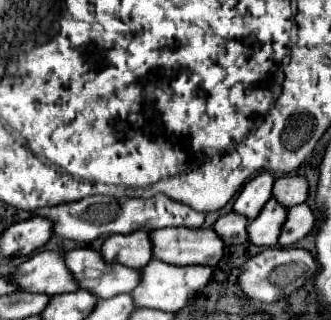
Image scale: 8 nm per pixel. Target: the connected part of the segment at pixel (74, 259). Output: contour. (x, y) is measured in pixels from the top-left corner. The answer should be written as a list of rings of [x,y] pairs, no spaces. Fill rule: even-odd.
[[[73,249],[65,253],[65,265],[79,289],[89,291],[97,299],[129,293],[133,285],[137,285],[137,269],[109,265],[101,259],[101,253],[93,249]]]

